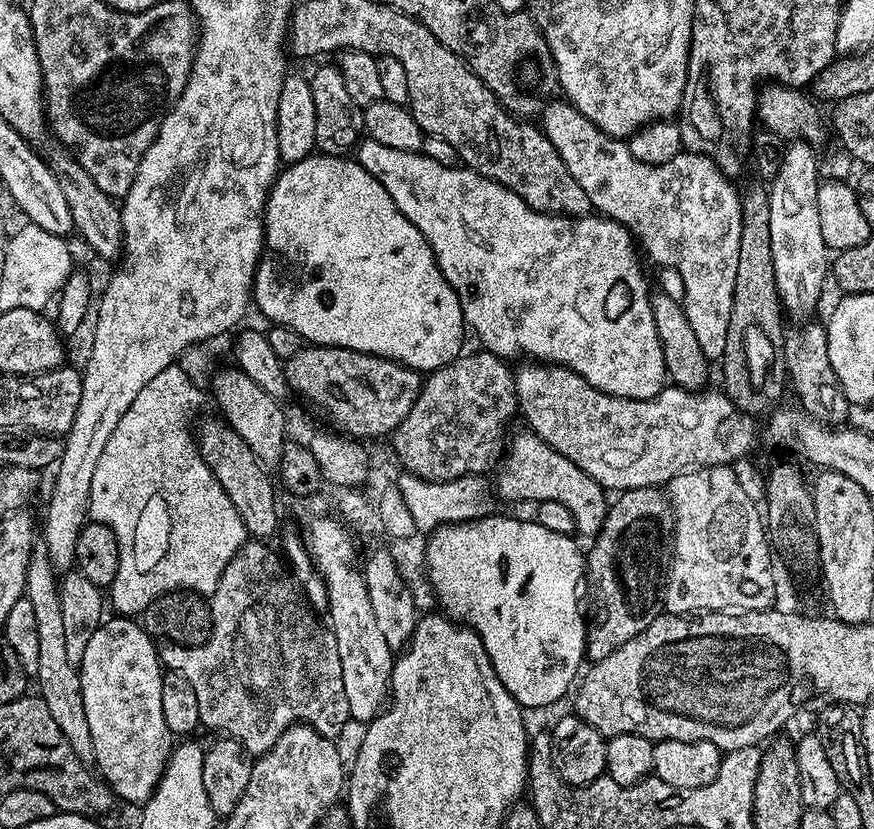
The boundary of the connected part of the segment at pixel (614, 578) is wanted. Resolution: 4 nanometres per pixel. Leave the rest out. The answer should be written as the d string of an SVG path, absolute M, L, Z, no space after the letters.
M659 487L655 488L630 488L619 493L620 496L611 501L608 516L601 527L599 535L596 536L592 545L592 553L589 551L586 556L586 568L590 573L590 580L596 583L596 617L590 620L590 627L586 632L586 656L589 661L595 662L606 658L610 654L614 654L614 650L618 650L618 646L626 646L626 642L630 642L630 638L634 638L638 634L642 634L642 630L646 630L646 626L650 626L650 622L654 622L657 616L661 615L664 607L664 587L668 585L668 570L670 561L674 555L674 533L676 531L676 514L672 510L669 497L664 496Z

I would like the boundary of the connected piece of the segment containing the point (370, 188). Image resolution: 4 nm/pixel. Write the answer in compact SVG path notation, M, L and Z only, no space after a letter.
M313 154L304 160L298 160L287 165L288 168L279 173L272 181L269 194L264 205L264 233L263 247L272 251L268 260L268 268L272 276L257 275L254 280L254 304L260 307L260 312L266 319L272 320L273 325L281 324L294 330L312 346L327 346L330 348L349 348L355 352L369 352L371 356L380 356L383 360L395 360L406 368L415 368L421 374L431 374L438 368L445 368L461 355L460 347L464 344L464 311L460 305L458 294L446 282L442 270L432 253L432 247L426 238L394 206L394 198L386 194L386 186L378 182L378 178L371 176L355 159L345 158L340 154Z

